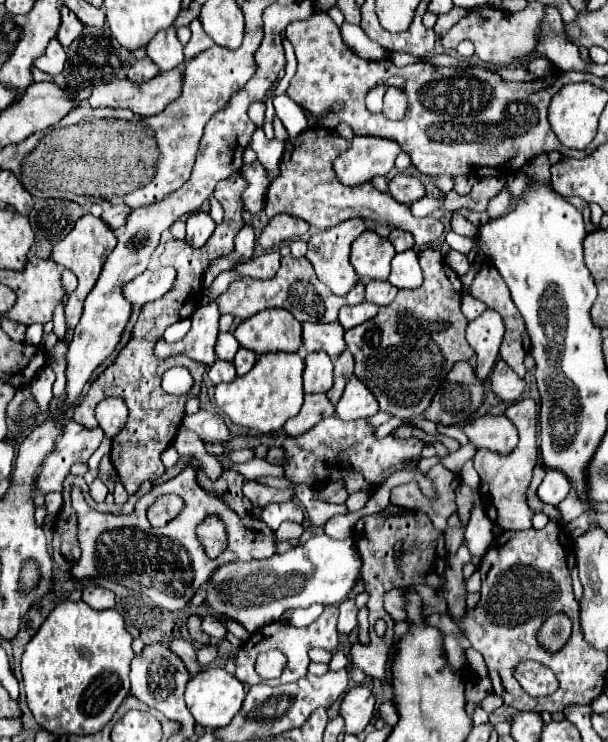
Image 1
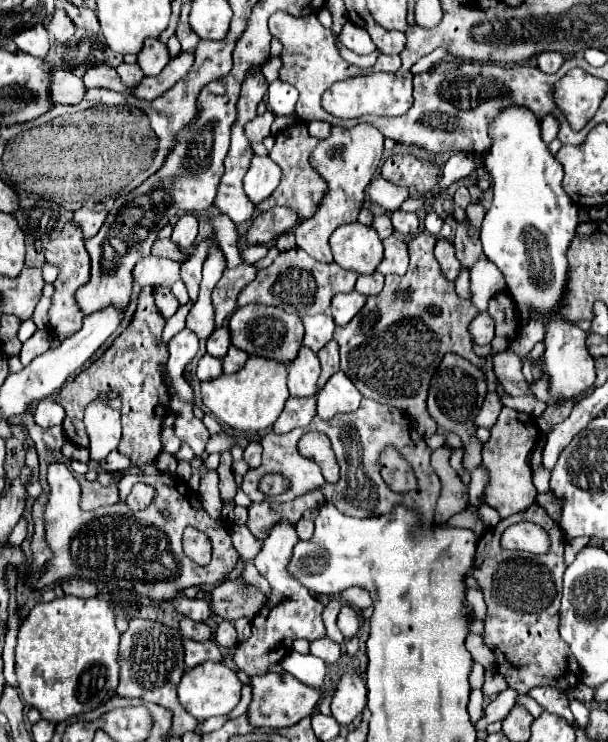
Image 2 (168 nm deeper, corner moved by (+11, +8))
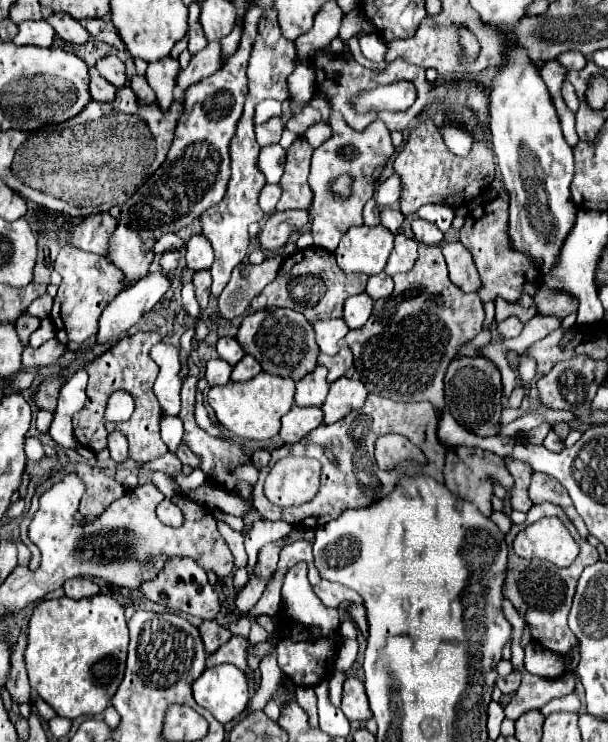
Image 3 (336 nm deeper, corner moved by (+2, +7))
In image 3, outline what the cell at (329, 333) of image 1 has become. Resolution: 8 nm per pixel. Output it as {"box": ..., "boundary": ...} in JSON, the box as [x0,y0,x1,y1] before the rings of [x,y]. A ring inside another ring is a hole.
{"box":[313,318,349,354],"boundary":[[[343,318],[337,320],[325,320],[325,322],[315,322],[313,324],[315,334],[317,334],[317,344],[321,348],[321,352],[325,354],[337,354],[339,350],[339,342],[347,336],[349,328],[345,324]]]}

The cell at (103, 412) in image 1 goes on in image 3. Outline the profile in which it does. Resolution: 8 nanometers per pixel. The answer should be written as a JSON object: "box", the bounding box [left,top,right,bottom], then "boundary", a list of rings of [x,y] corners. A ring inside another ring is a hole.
{"box":[107,432,129,464],"boundary":[[[111,432],[109,434],[109,444],[107,444],[109,452],[111,452],[111,458],[121,464],[129,458],[129,450],[127,450],[127,438],[121,434],[121,432]]]}

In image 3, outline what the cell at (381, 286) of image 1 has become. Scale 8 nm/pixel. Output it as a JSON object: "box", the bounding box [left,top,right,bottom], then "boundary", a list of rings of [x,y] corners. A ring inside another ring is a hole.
{"box":[365,272,393,300],"boundary":[[[385,272],[377,274],[377,276],[371,276],[369,282],[367,282],[367,290],[365,290],[373,300],[379,300],[379,298],[389,298],[391,292],[393,292],[393,280],[391,276],[387,276]]]}

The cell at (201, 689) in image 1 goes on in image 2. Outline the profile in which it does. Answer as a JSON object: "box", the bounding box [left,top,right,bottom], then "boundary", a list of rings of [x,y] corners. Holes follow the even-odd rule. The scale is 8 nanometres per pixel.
{"box":[178,663,242,721],"boundary":[[[202,663],[198,667],[184,671],[182,681],[178,685],[178,699],[192,717],[196,717],[198,721],[204,721],[208,717],[228,715],[240,701],[240,689],[242,689],[242,683],[232,669],[228,669],[222,663]]]}

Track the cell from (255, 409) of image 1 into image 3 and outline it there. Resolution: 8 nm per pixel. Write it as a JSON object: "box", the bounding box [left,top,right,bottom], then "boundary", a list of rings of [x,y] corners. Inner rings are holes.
{"box":[207,372,295,440],"boundary":[[[261,372],[249,382],[229,382],[225,386],[215,386],[207,394],[209,406],[215,410],[217,420],[235,436],[243,440],[271,440],[279,434],[281,416],[293,406],[291,394],[295,394],[295,382],[291,378],[277,378]]]}

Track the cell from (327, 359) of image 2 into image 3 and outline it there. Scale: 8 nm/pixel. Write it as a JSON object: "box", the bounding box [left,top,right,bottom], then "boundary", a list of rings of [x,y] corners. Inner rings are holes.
{"box":[319,346,355,382],"boundary":[[[341,346],[339,352],[335,356],[327,356],[327,354],[319,354],[319,364],[325,366],[329,370],[329,382],[335,382],[341,376],[353,376],[355,366],[353,366],[353,354],[349,350],[349,346]]]}

